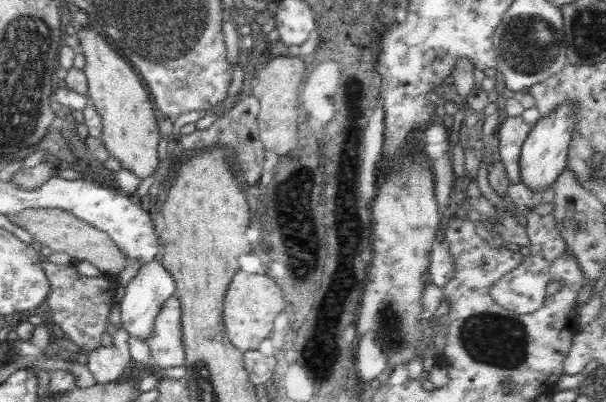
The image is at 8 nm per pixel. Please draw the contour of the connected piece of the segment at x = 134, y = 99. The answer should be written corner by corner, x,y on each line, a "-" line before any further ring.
91,25
79,29
77,34
80,50
86,59
82,69
88,79
86,95
102,120
100,139
109,156
118,159
123,169
133,172
140,180
148,179
154,175
159,165
158,147
161,136
149,93
137,77
133,65

